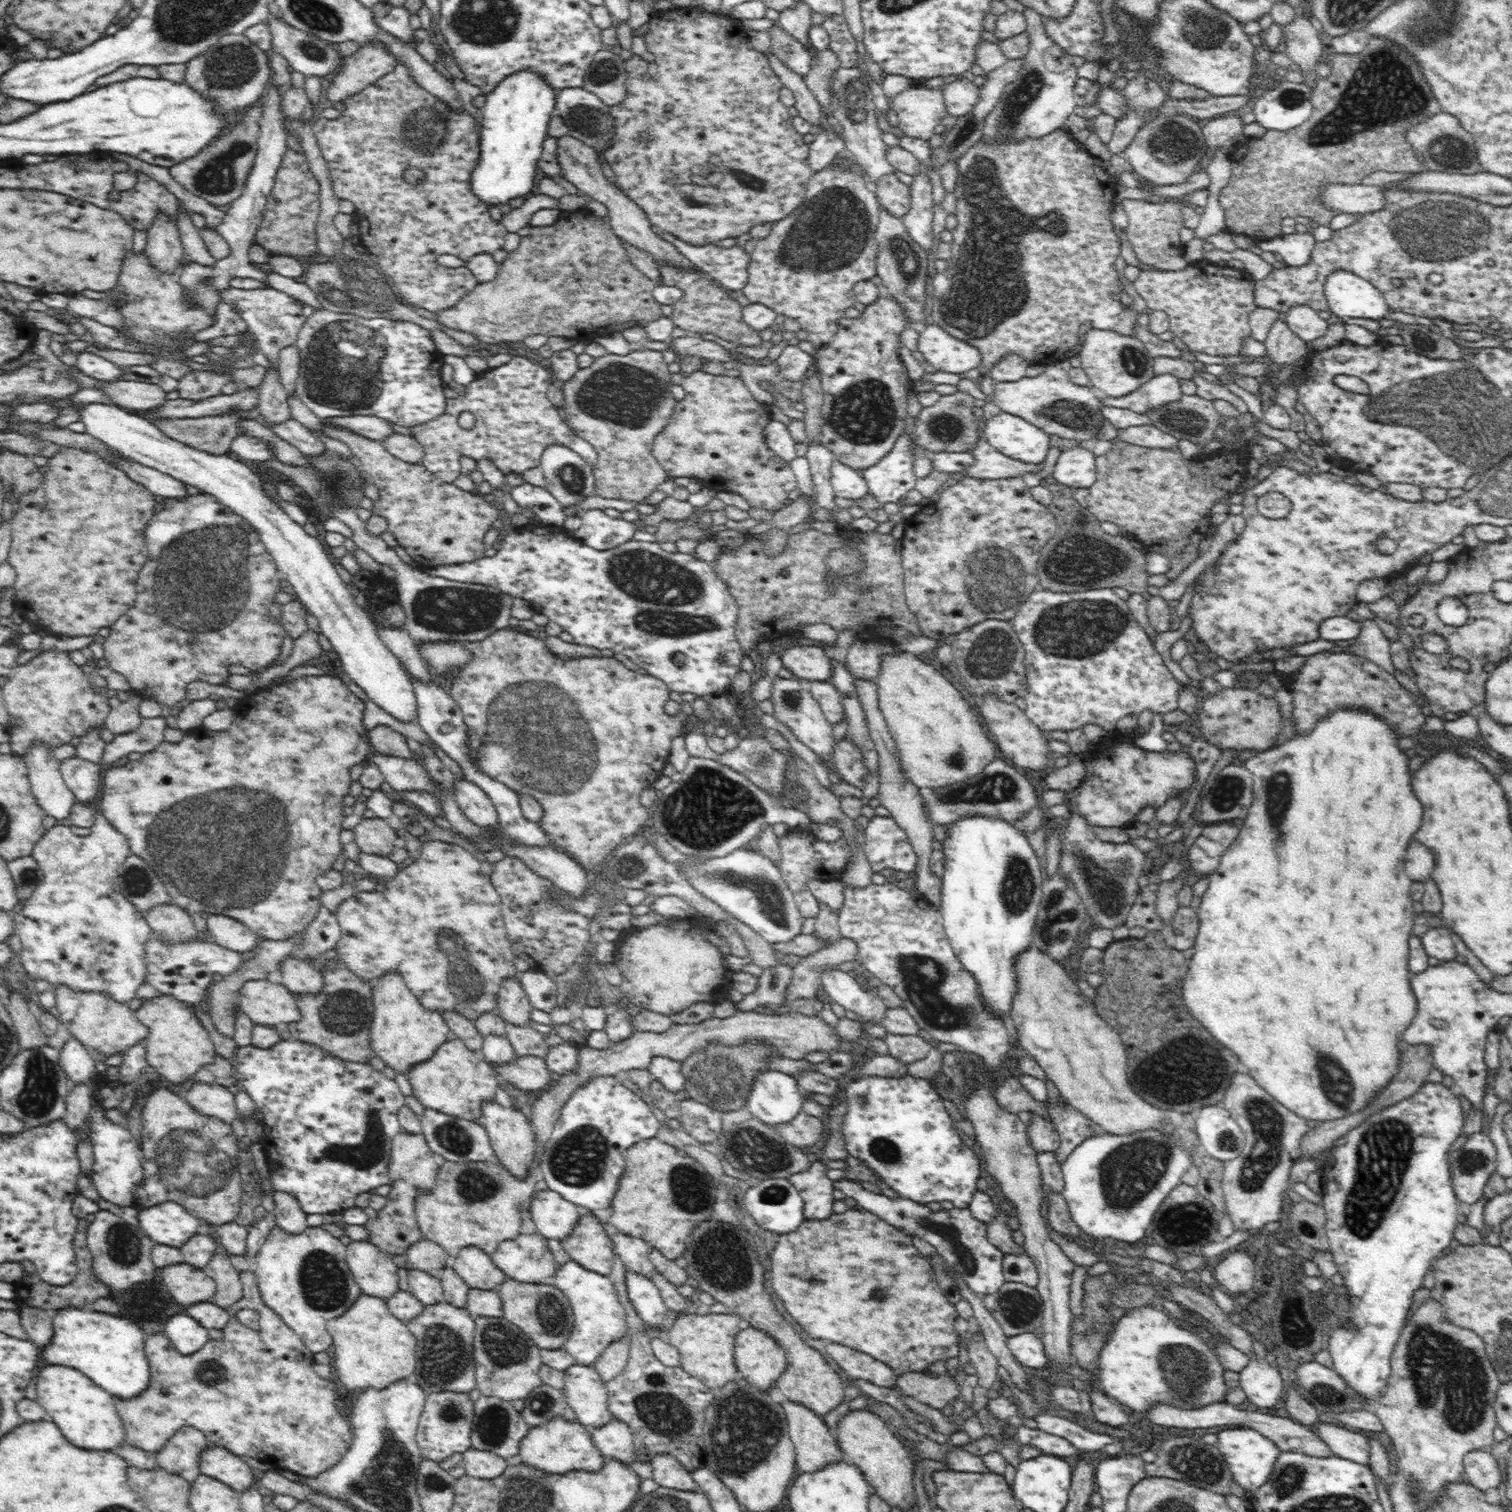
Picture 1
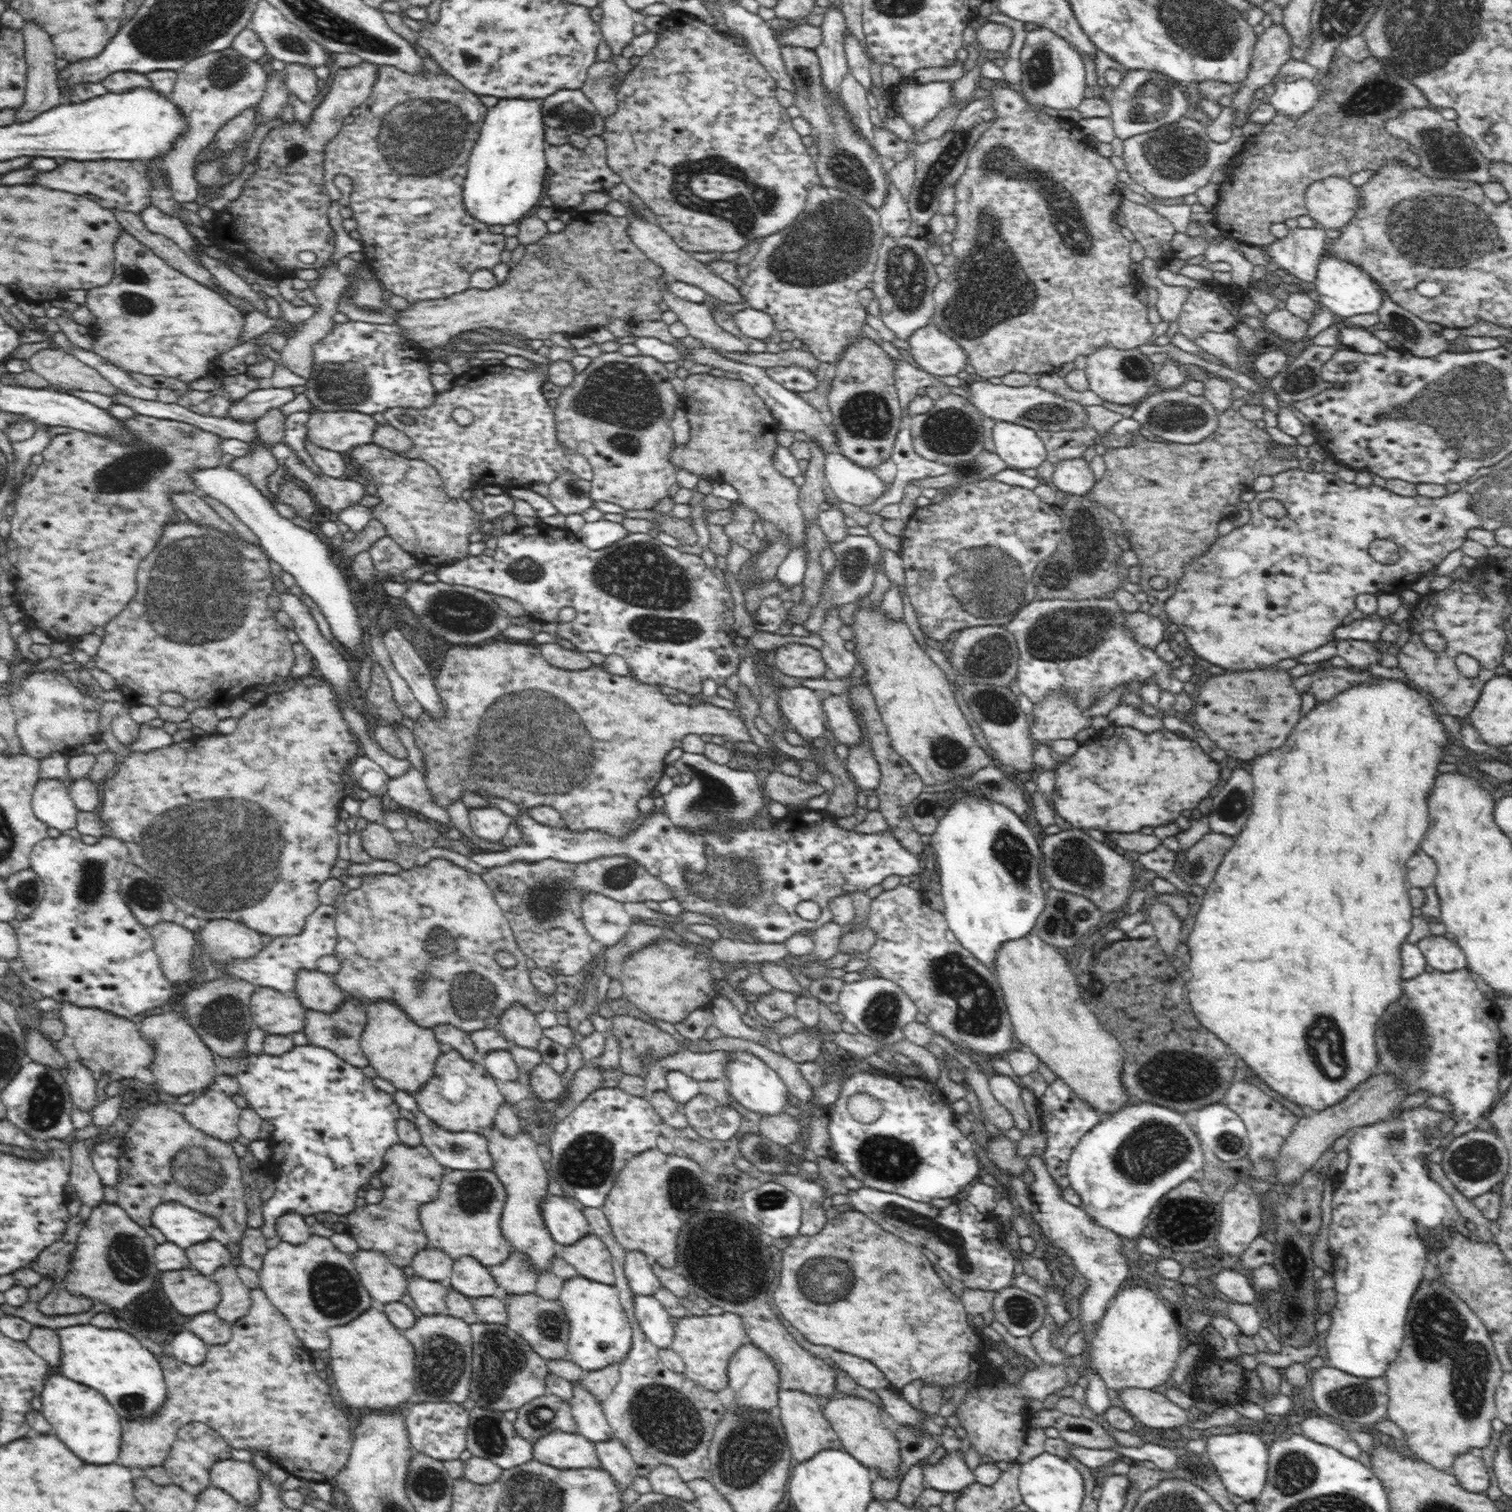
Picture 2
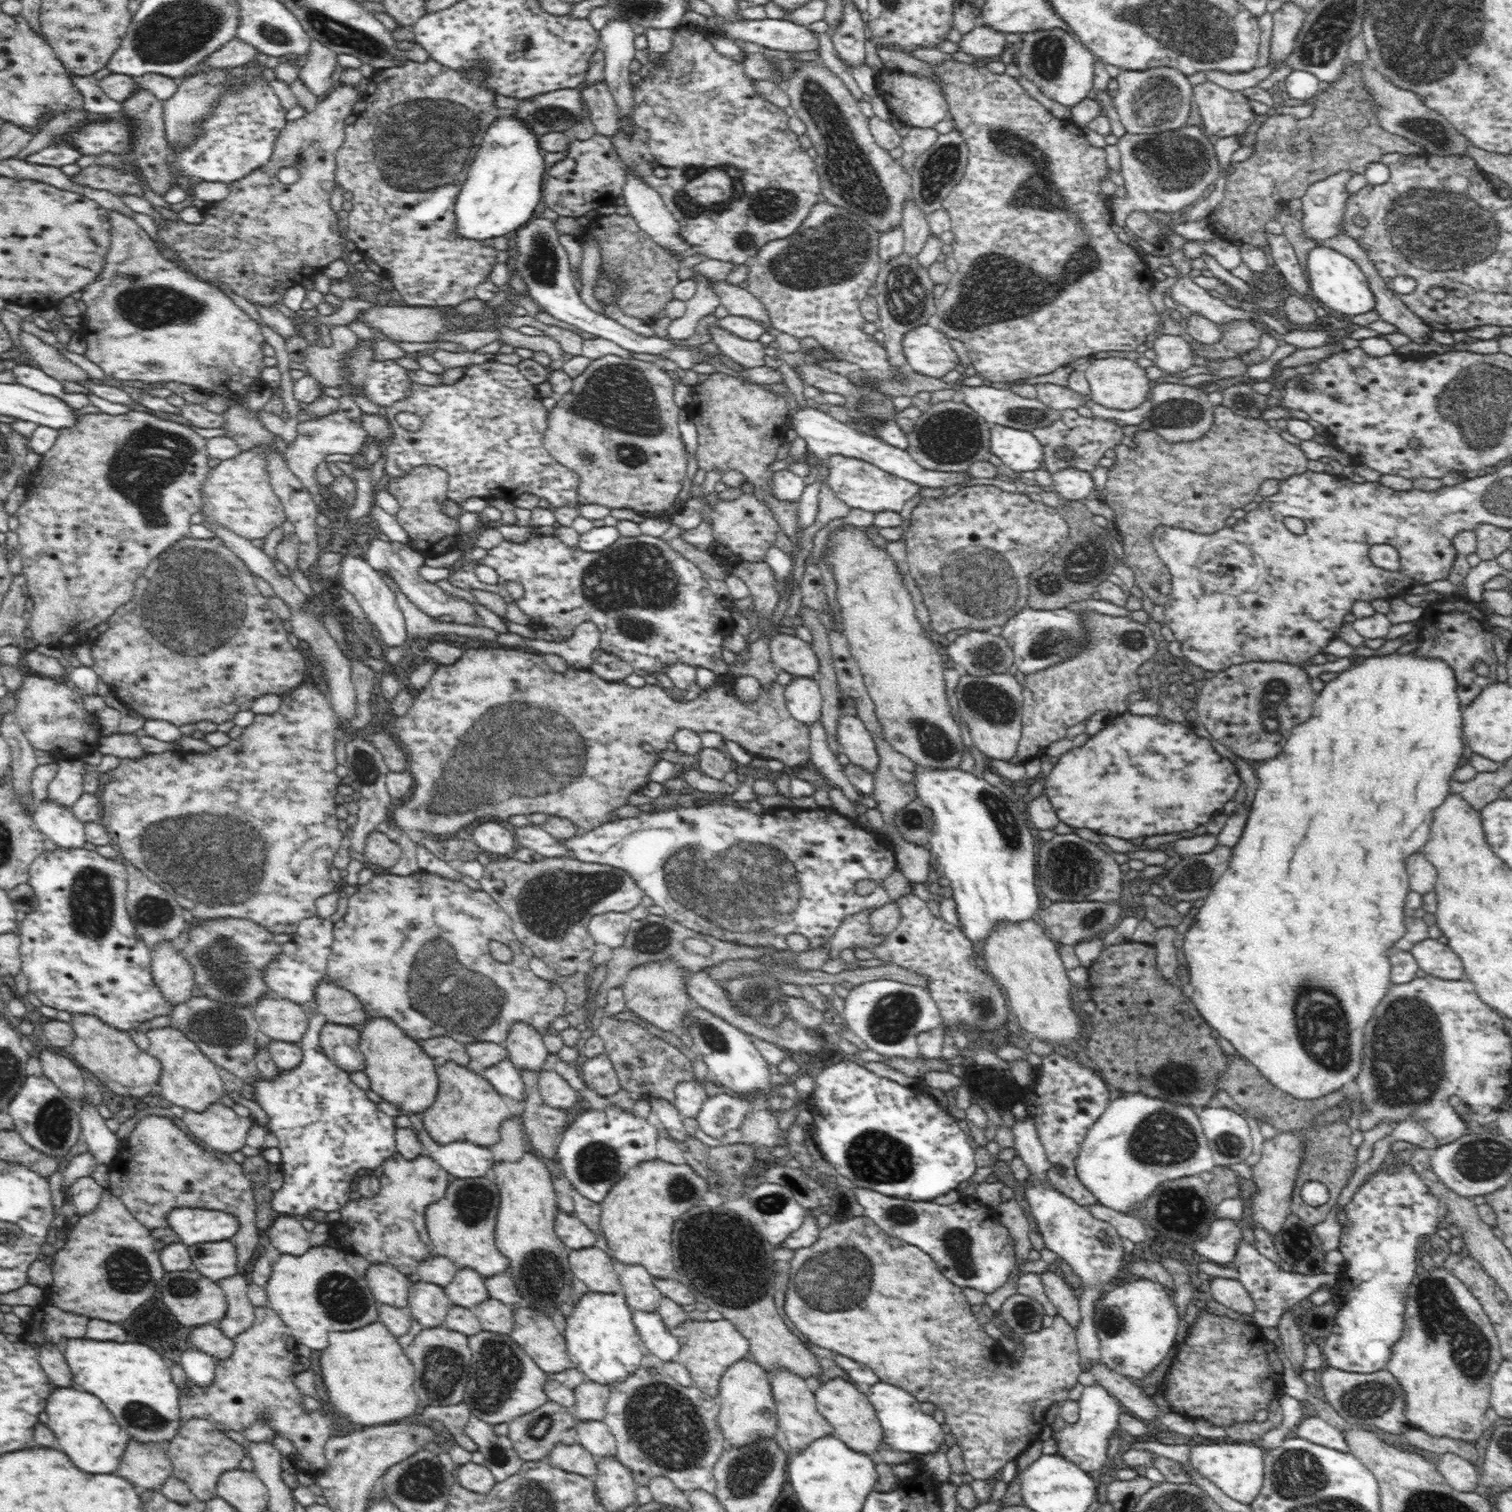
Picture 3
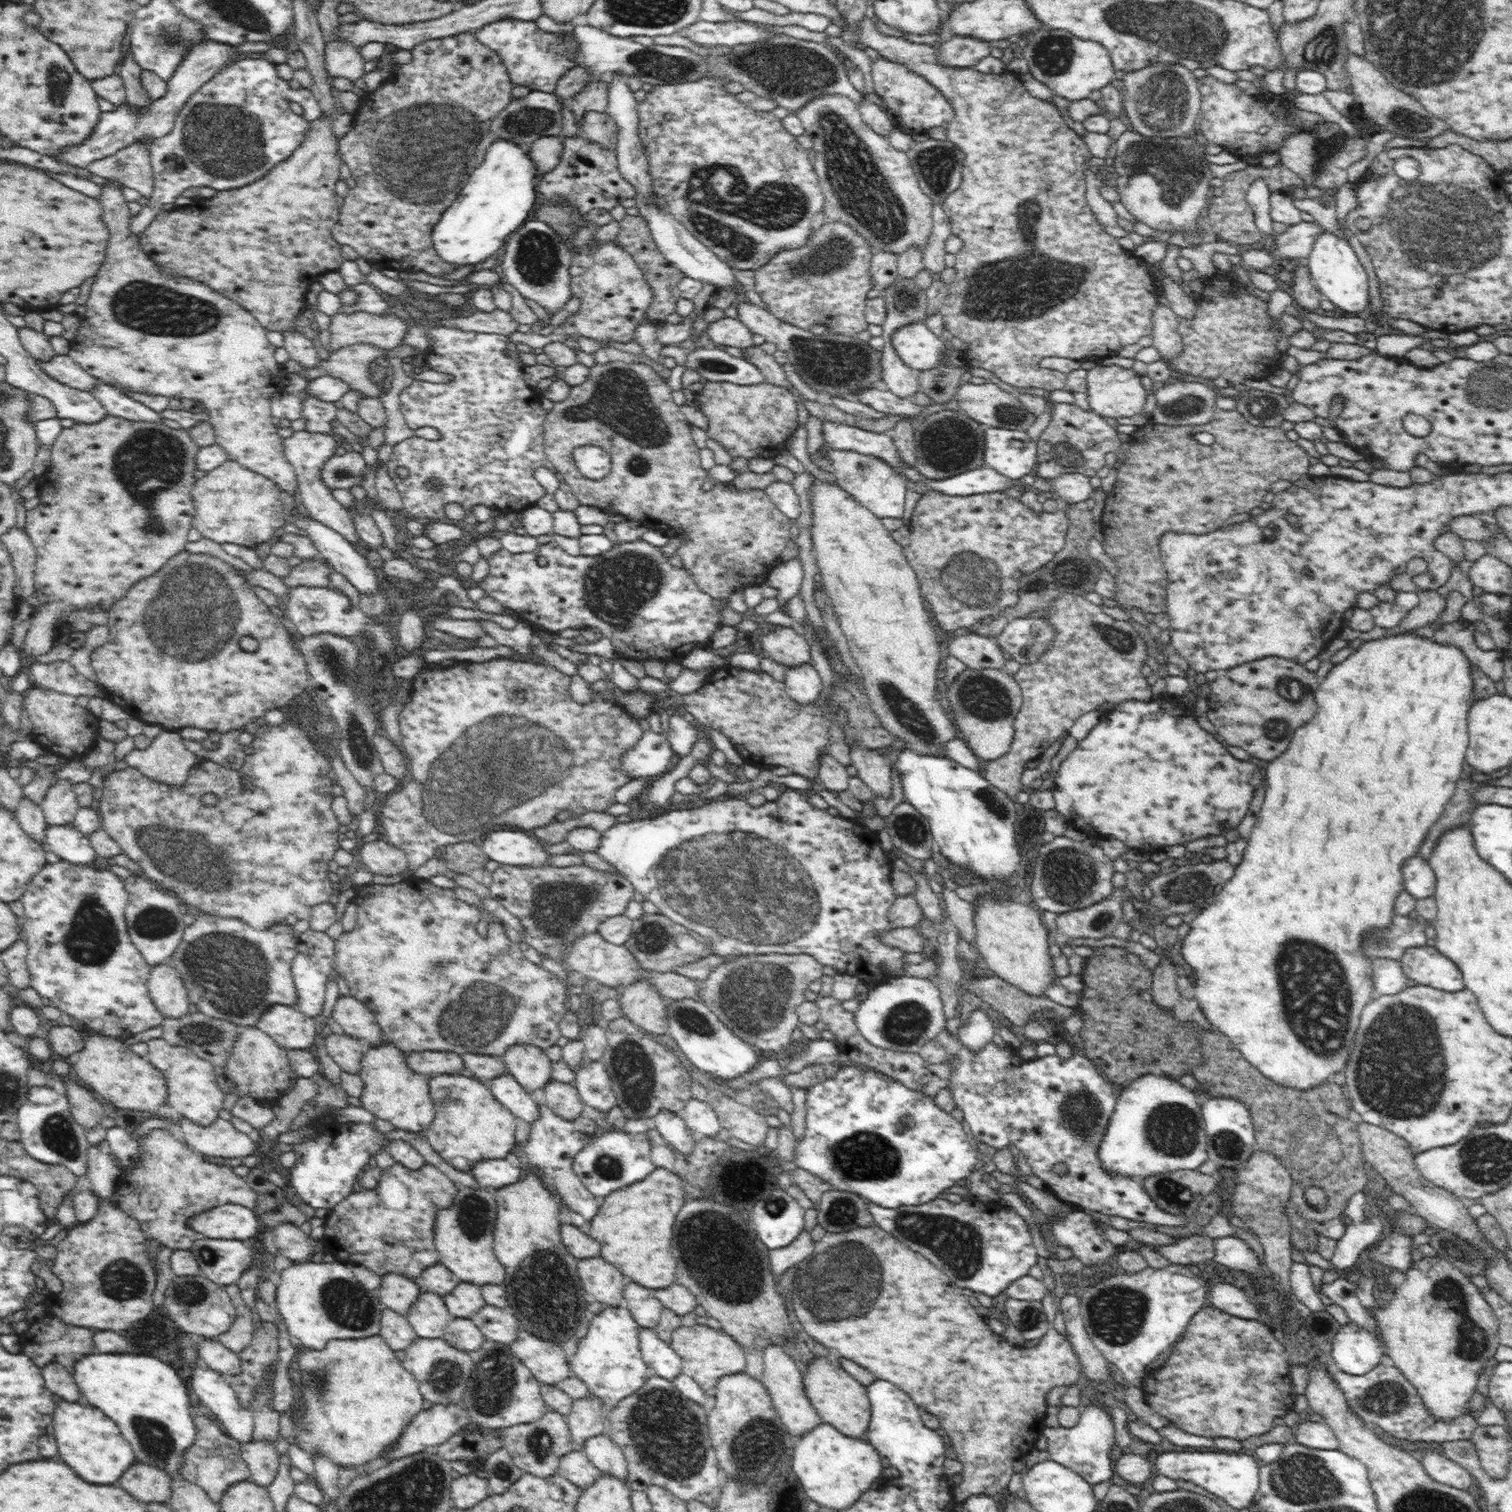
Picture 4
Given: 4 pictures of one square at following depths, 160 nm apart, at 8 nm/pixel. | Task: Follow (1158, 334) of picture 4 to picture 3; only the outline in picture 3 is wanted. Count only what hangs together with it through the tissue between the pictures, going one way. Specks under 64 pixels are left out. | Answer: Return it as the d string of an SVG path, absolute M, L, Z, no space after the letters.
M1160 335L1154 340L1152 352L1154 364L1172 376L1188 370L1194 364L1190 344L1181 336Z

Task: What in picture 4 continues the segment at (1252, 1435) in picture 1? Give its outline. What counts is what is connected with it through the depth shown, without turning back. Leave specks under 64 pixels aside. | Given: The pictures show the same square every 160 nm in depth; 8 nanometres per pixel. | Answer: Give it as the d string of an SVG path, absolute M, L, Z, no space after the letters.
M1165 1452L1154 1460L1156 1473L1172 1480L1190 1481L1220 1497L1232 1508L1250 1507L1259 1490L1258 1462L1248 1454L1232 1452Z

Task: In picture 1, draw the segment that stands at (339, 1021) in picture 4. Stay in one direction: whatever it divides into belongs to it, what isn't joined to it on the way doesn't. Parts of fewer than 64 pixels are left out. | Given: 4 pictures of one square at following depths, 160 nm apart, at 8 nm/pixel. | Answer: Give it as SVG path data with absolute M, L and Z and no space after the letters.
M285 957L279 965L276 979L295 995L318 995L324 990L325 975L302 959Z

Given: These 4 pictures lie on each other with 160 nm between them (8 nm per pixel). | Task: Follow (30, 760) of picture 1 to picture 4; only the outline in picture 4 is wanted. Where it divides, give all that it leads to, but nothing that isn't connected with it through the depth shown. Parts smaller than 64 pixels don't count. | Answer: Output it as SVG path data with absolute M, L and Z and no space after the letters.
M73 823L47 825L45 835L46 844L50 844L50 850L65 862L80 866L100 863L89 837L80 833Z

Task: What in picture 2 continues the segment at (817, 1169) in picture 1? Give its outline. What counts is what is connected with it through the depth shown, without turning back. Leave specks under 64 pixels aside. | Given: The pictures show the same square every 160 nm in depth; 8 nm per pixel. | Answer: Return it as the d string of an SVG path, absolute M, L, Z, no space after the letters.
M802 1170L797 1173L780 1173L774 1175L772 1182L776 1182L791 1190L799 1196L802 1205L801 1226L798 1234L810 1236L817 1233L827 1223L828 1218L824 1213L822 1202L824 1202L824 1188L820 1179L810 1180L810 1174Z

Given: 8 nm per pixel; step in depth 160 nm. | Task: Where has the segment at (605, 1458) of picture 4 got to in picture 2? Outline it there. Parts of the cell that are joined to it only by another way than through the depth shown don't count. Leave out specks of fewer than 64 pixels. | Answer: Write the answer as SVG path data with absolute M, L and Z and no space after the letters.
M574 1381L572 1385L573 1397L568 1403L577 1424L577 1432L592 1443L610 1439L613 1430L603 1413L600 1401L586 1387L582 1387L580 1381Z

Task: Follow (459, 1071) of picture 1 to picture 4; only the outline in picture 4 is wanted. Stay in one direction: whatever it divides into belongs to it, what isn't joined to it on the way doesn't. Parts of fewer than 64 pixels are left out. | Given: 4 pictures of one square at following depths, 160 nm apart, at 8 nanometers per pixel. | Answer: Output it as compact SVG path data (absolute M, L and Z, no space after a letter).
M436 1073L429 1077L428 1088L435 1106L435 1118L425 1134L428 1144L448 1164L469 1174L474 1170L474 1164L486 1159L504 1159L508 1153L514 1151L518 1145L514 1137L516 1118L494 1097L492 1091L481 1080L464 1075Z

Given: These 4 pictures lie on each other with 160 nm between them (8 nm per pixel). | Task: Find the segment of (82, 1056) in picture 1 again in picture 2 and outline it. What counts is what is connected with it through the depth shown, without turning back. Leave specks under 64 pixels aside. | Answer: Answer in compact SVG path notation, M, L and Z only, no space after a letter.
M80 1060L69 1061L63 1075L73 1104L79 1110L90 1112L93 1116L94 1108L100 1101L96 1099L96 1080L92 1077L90 1068Z

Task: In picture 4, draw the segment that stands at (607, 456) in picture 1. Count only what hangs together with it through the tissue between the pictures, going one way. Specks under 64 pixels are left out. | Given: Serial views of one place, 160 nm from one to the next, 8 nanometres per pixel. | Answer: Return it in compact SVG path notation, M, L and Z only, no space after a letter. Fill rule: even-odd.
M609 361L607 364L596 363L589 369L589 377L582 384L571 387L569 395L563 401L555 402L553 408L547 412L543 424L545 455L557 472L564 475L564 480L568 483L568 486L572 488L572 493L578 498L580 505L594 506L609 513L624 515L628 517L628 520L634 519L650 529L666 530L666 533L672 532L672 534L678 534L678 530L682 530L682 534L690 534L692 542L682 544L682 546L678 548L678 556L682 558L682 562L684 562L683 566L685 571L688 571L689 575L693 577L694 584L698 586L698 589L704 591L707 595L710 595L712 598L729 598L730 594L732 594L732 590L736 590L736 588L746 588L746 586L756 584L758 580L760 580L760 582L765 580L766 566L770 566L770 560L772 560L772 558L778 558L781 552L784 551L787 542L795 534L795 523L788 519L762 490L740 492L740 490L728 488L728 486L724 486L724 483L720 482L716 482L718 486L714 486L714 488L708 490L708 492L702 490L702 484L704 484L704 478L706 478L706 470L700 466L700 450L698 450L698 447L696 447L696 444L692 441L692 435L690 435L691 424L686 420L680 407L673 401L672 393L673 390L670 389L666 379L660 377L660 375L646 363L628 363L623 361ZM584 445L599 446L611 456L611 469L604 478L600 480L588 479L575 465L573 450L574 448L578 448L578 446Z

